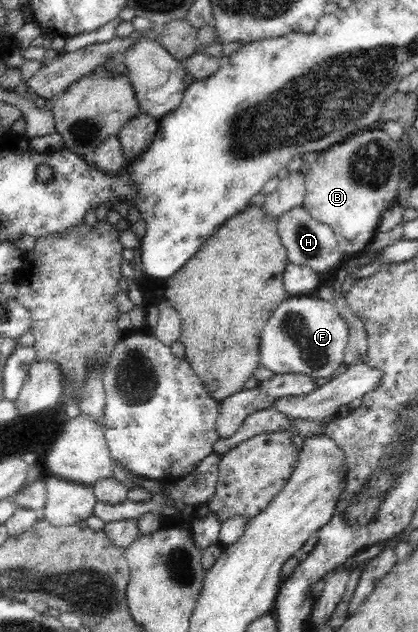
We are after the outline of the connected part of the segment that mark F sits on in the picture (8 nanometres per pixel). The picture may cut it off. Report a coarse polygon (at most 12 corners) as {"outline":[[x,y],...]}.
{"outline":[[281,300],[263,327],[259,364],[327,378],[349,326],[333,301]]}

